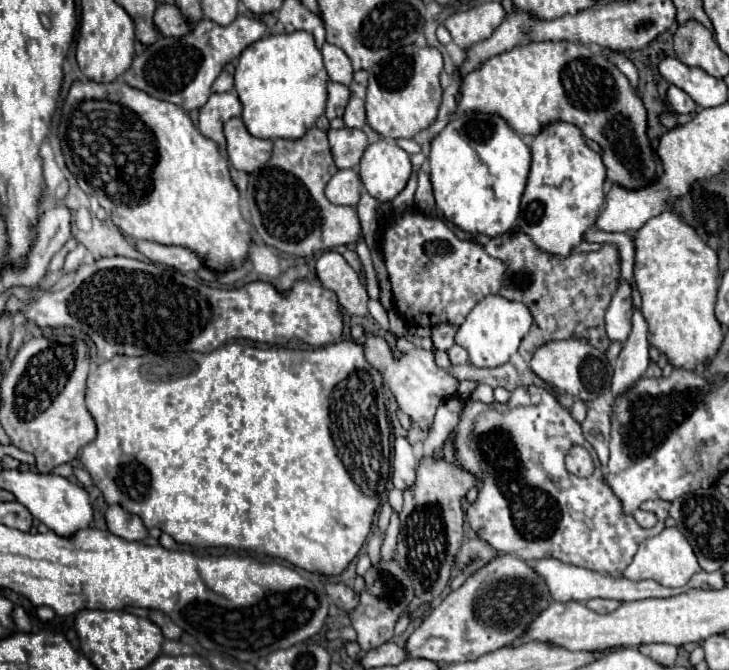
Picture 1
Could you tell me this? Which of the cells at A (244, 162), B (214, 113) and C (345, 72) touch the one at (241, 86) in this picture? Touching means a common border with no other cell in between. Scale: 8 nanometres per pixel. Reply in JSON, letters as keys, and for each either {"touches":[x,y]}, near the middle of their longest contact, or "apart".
{"A":{"touches":[251,133]},"B":{"touches":[239,101]},"C":{"touches":[323,64]}}

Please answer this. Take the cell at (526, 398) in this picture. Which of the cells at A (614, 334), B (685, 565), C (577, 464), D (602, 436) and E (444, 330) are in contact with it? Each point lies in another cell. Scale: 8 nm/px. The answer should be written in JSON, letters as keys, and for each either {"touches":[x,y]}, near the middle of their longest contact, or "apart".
{"A":"apart","B":{"touches":[639,546]},"C":{"touches":[589,455]},"D":{"touches":[592,446]},"E":"apart"}

